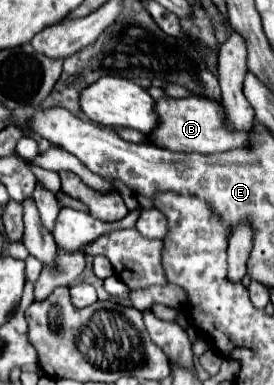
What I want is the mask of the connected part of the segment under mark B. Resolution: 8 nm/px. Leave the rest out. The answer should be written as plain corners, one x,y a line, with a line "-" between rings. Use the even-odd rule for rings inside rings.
162,98
156,102
156,114
160,116
160,122
156,124
156,130
148,134
148,142
152,146
164,146
168,150
176,152
198,152
198,154
214,154
214,152
226,152
232,148
240,148
248,144
250,132
236,132
226,126
224,112
220,104
210,102
206,98

